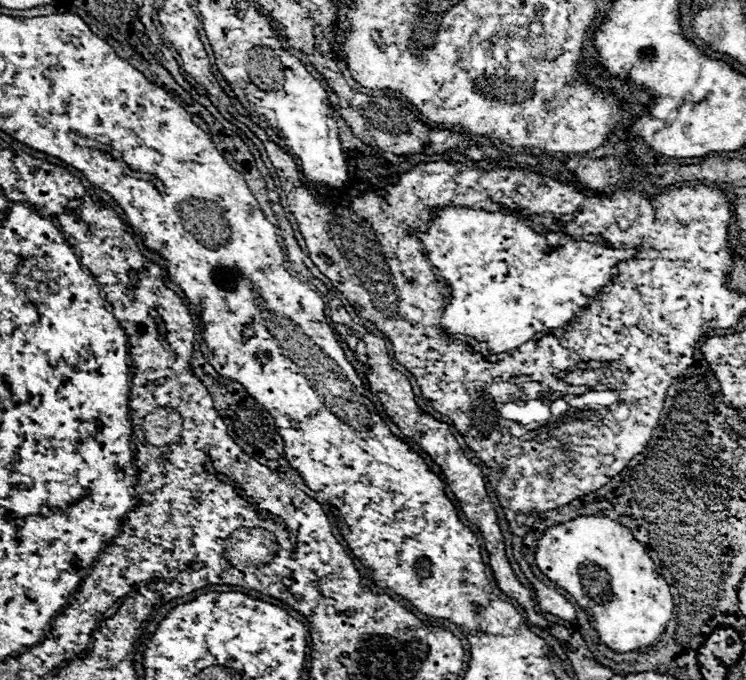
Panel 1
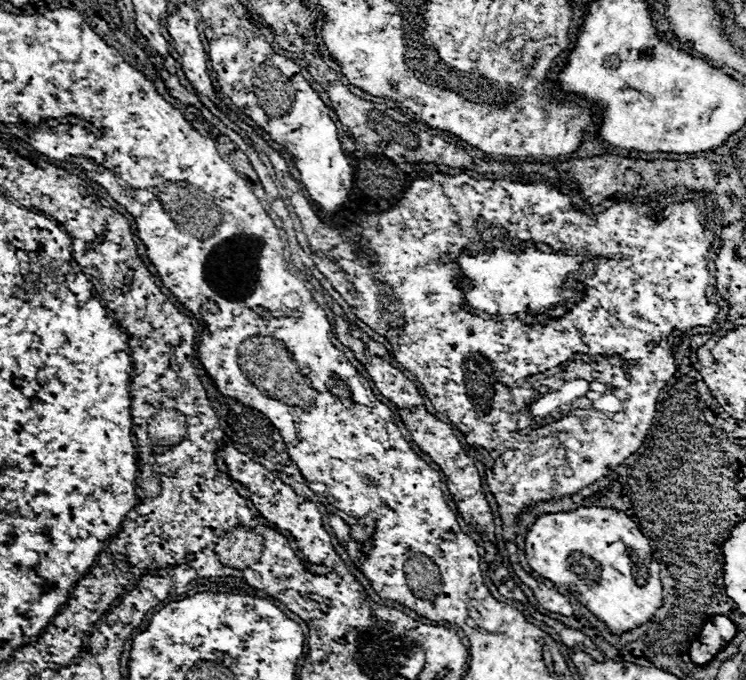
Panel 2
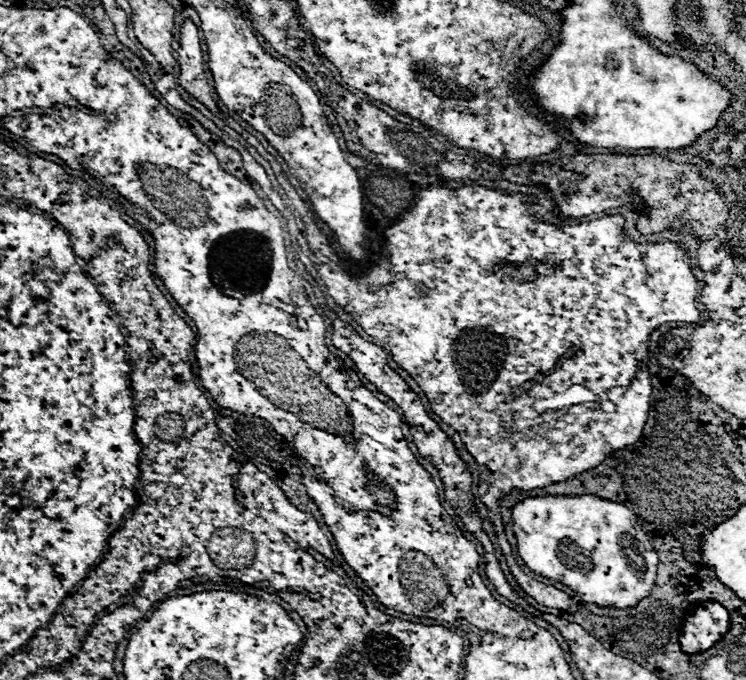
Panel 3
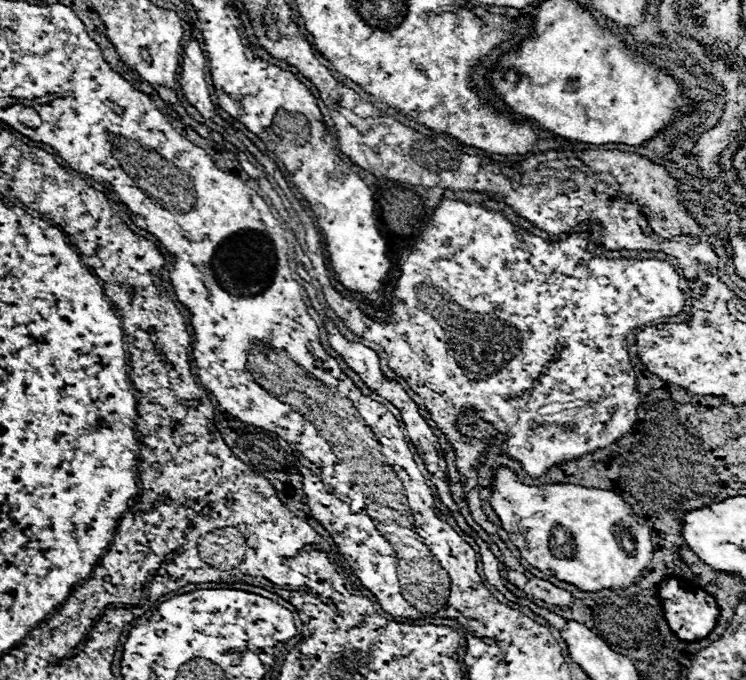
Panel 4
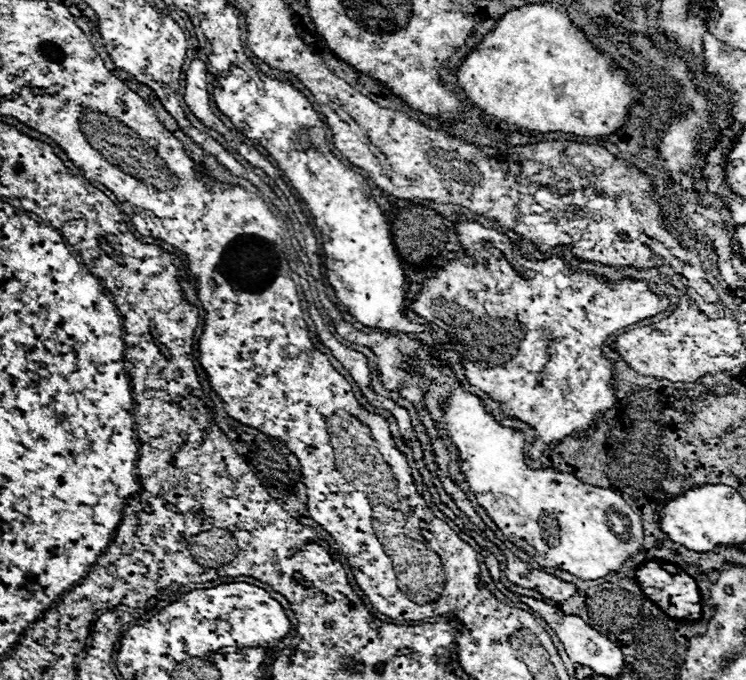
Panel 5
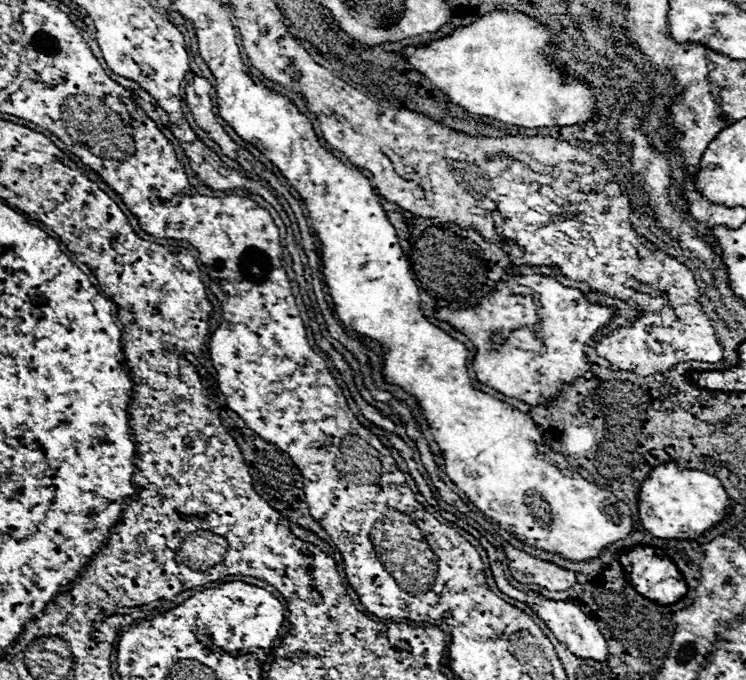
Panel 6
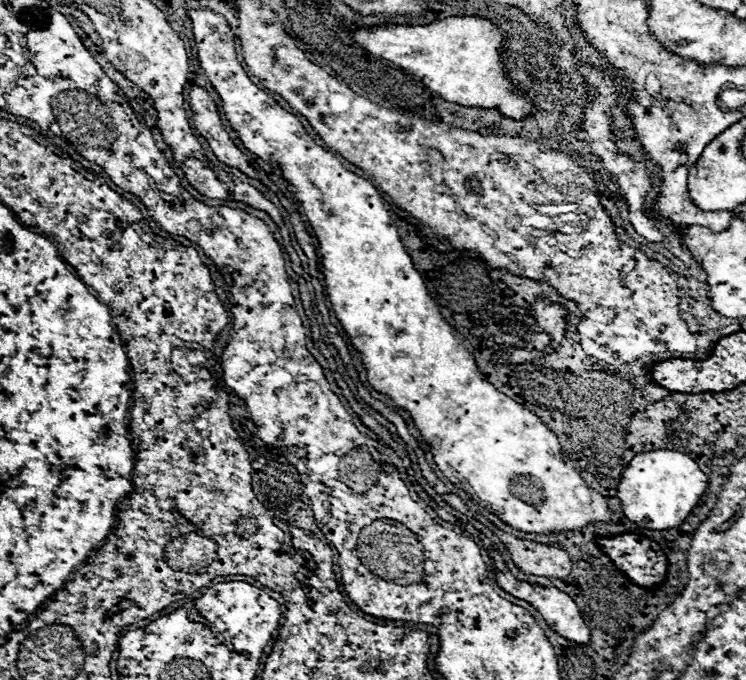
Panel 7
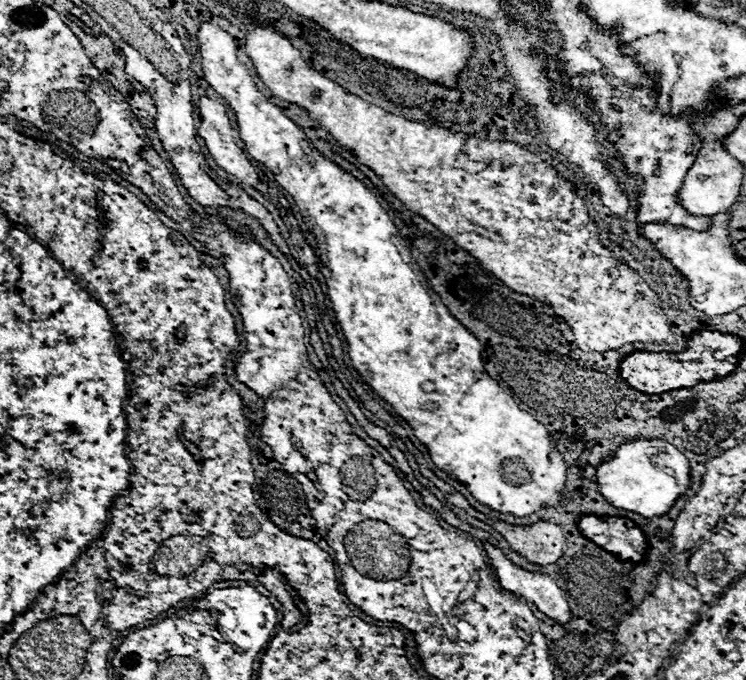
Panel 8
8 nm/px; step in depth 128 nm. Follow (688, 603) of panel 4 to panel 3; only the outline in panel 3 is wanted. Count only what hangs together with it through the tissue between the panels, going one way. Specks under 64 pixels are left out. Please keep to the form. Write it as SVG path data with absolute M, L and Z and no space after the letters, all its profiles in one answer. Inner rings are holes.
M716 602L700 604L686 616L680 644L686 654L700 654L712 648L730 630L730 616L724 606Z

